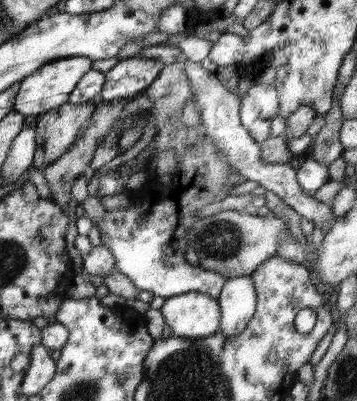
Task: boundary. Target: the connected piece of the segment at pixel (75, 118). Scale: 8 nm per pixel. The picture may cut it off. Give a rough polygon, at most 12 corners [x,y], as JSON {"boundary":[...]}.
{"boundary":[[62,104],[32,120],[32,166],[53,164],[98,104]]}

